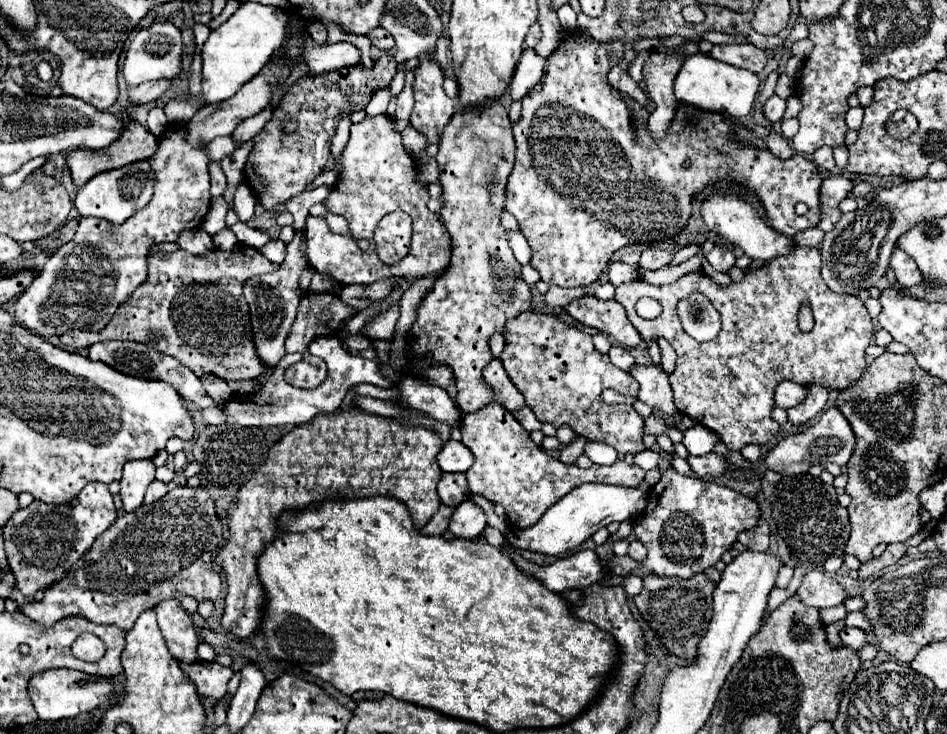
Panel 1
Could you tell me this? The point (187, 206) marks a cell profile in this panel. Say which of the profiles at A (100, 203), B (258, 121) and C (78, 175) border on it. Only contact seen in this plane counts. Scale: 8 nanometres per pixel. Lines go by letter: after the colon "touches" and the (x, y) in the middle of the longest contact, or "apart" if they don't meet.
A: touches (136, 212)
B: touches (234, 140)
C: touches (156, 149)

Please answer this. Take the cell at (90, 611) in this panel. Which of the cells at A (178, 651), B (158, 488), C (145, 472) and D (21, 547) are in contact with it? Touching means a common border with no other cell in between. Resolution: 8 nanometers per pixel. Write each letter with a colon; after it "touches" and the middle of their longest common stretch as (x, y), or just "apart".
A: touches (165, 599)
B: touches (157, 499)
C: touches (135, 509)
D: touches (83, 555)

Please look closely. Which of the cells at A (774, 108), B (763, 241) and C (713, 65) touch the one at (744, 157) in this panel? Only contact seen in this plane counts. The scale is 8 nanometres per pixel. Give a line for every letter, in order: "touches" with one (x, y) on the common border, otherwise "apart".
A: apart
B: touches (778, 231)
C: touches (702, 109)

